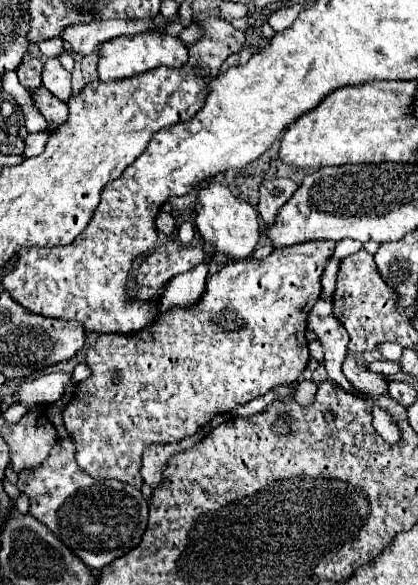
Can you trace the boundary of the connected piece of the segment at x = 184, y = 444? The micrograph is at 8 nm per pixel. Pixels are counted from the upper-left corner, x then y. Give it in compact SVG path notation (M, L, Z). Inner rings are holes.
M198 431L196 435L180 441L180 443L170 443L170 445L150 445L144 455L142 455L142 477L144 483L148 483L152 489L158 487L158 483L162 483L162 471L168 463L168 459L172 455L176 455L178 451L186 451L190 447L194 447L200 439L204 438L203 431Z

